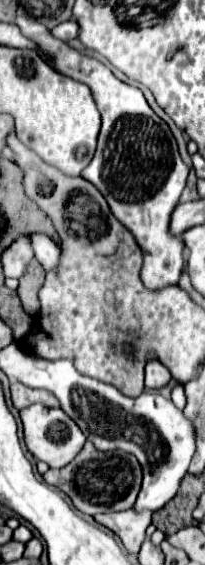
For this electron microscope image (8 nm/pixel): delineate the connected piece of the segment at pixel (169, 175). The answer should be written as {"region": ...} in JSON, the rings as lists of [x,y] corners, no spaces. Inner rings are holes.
{"region":[[[33,17],[17,19],[25,37],[33,39],[47,55],[55,57],[55,69],[63,75],[89,85],[101,113],[101,133],[93,161],[83,169],[81,177],[89,179],[107,199],[113,215],[133,231],[137,243],[145,251],[141,269],[143,283],[149,289],[175,285],[179,281],[183,261],[183,239],[169,231],[171,213],[177,207],[187,183],[189,167],[181,161],[175,137],[167,123],[149,107],[139,87],[119,81],[103,63],[85,57],[67,43],[55,39],[51,31]]]}

